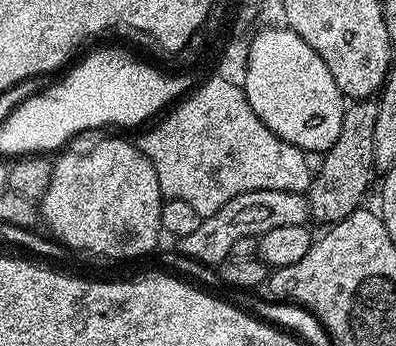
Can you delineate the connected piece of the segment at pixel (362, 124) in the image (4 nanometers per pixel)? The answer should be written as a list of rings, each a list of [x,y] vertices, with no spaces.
[[[361,99],[351,103],[343,114],[342,130],[331,148],[325,151],[320,170],[315,171],[311,184],[306,191],[308,209],[311,219],[315,222],[324,222],[323,225],[331,225],[333,222],[340,222],[350,212],[359,209],[366,188],[370,182],[371,174],[374,174],[374,127],[377,124],[378,104],[373,99]]]

